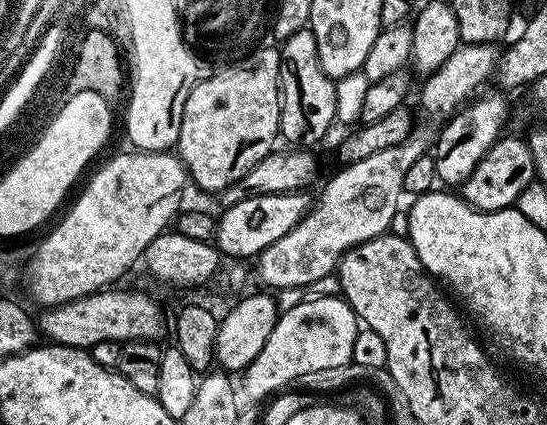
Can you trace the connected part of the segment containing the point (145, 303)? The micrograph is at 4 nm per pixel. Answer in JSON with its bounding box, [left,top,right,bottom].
[37,289,161,349]

